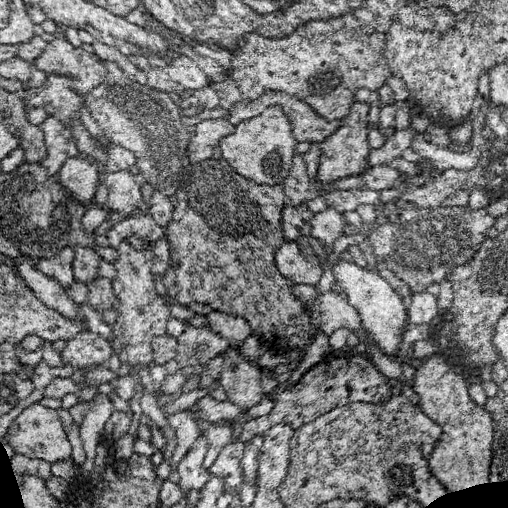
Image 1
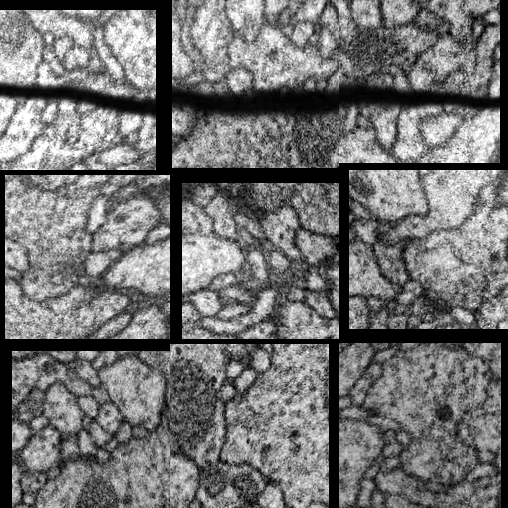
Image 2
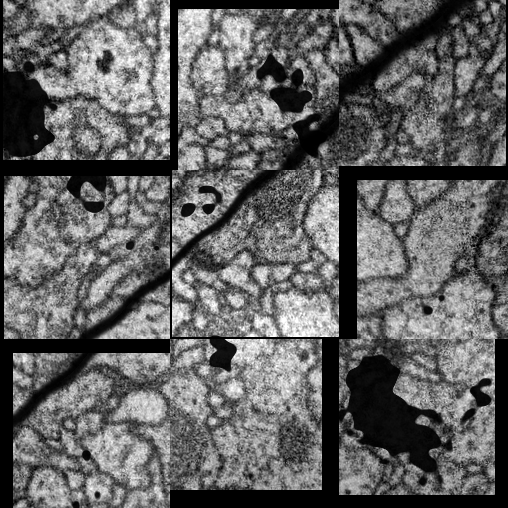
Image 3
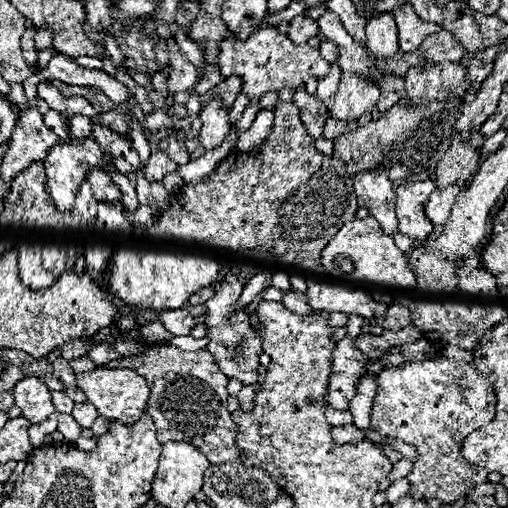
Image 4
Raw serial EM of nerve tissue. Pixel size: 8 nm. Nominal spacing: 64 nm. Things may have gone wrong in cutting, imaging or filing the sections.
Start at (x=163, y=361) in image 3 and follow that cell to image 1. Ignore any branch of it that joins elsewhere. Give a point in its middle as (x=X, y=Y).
(x=381, y=311)

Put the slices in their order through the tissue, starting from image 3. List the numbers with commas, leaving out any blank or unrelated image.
3, 2, 4, 1

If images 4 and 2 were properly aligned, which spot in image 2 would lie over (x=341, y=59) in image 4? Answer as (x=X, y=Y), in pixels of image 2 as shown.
(x=337, y=55)

